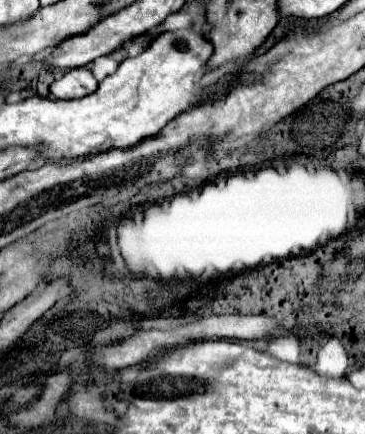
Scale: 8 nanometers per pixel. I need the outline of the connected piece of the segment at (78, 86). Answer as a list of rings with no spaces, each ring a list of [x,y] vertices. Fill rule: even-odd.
[[[79,67],[79,69],[71,69],[61,79],[53,81],[51,93],[57,99],[79,99],[79,97],[85,97],[87,93],[95,91],[97,85],[99,83],[91,75],[91,71],[85,67]]]

